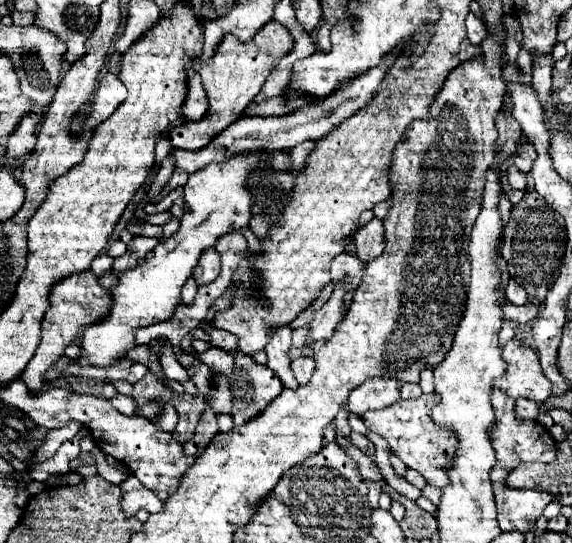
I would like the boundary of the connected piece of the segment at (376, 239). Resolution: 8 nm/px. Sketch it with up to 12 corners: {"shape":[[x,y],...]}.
{"shape":[[378,217],[354,233],[356,255],[368,263],[384,249]]}

